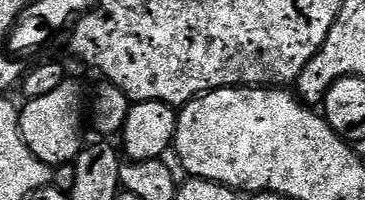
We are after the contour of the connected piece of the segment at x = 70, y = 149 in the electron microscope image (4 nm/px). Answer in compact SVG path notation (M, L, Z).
M74 77L64 79L63 83L57 85L57 89L52 89L46 97L26 100L19 112L19 128L21 129L21 137L25 141L25 145L41 162L48 163L53 169L61 166L63 163L74 163L75 158L83 150L85 146L83 123L85 127L85 95L83 99L83 87Z

